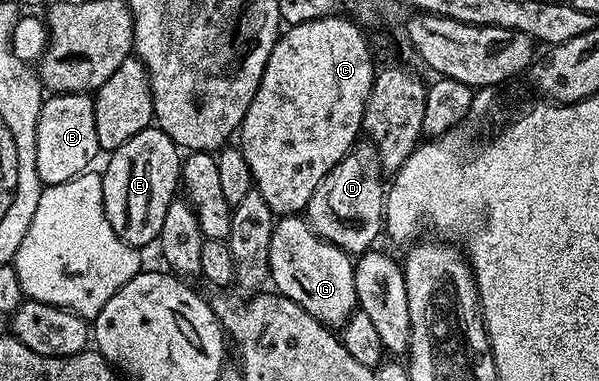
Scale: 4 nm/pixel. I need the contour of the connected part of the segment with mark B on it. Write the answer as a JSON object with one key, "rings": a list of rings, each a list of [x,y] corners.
{"rings":[[[83,92],[50,95],[41,105],[35,138],[35,166],[42,185],[75,179],[92,165],[89,163],[96,156],[99,156],[99,149],[95,138],[93,96]]]}

